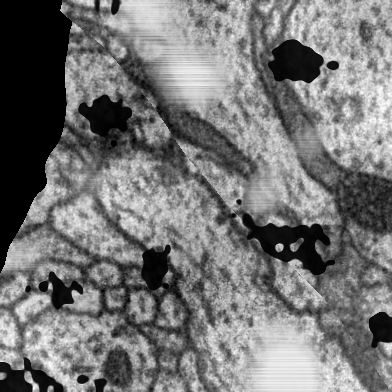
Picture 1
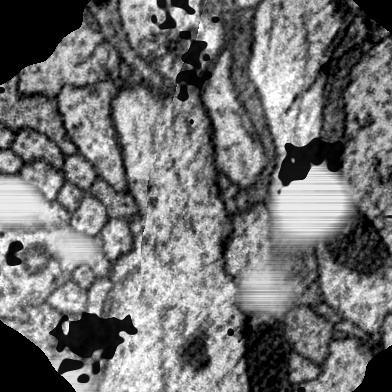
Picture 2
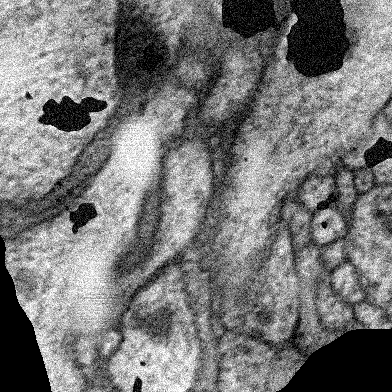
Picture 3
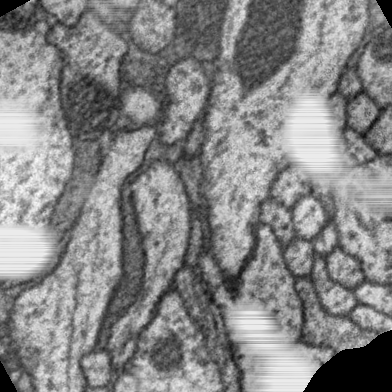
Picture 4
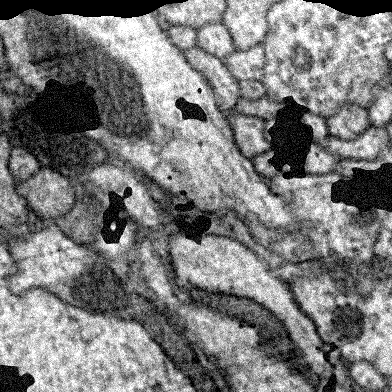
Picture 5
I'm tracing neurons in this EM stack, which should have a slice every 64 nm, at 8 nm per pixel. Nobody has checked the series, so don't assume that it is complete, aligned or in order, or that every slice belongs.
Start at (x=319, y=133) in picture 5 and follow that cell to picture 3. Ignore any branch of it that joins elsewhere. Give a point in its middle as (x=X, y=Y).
(x=334, y=254)

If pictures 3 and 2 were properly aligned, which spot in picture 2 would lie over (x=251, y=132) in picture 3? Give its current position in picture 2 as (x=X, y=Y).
(x=213, y=228)

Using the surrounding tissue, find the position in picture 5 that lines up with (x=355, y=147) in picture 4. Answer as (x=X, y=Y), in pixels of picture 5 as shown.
(x=246, y=62)

